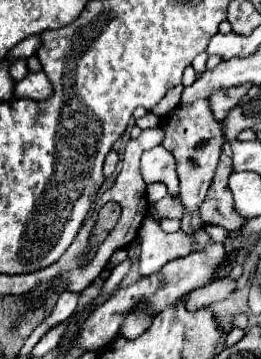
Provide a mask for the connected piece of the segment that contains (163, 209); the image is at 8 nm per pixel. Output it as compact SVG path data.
M167 195L167 197L163 197L161 201L155 203L155 207L149 211L149 215L155 221L161 221L161 219L181 219L183 205L181 205L179 199L173 199L171 195Z

